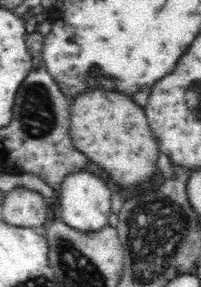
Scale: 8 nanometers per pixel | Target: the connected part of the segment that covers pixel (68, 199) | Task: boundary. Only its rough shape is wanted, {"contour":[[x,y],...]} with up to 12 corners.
{"contour":[[89,170],[64,177],[61,220],[78,231],[108,225],[112,191]]}

